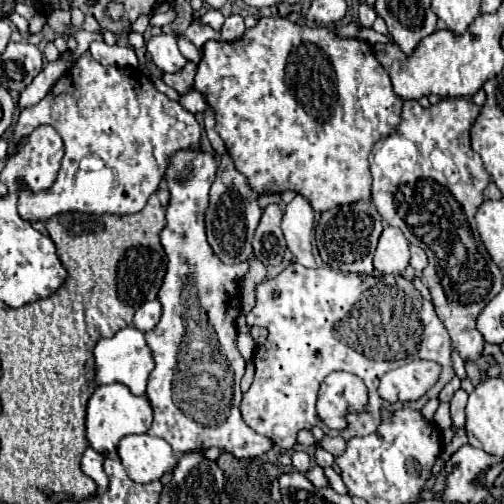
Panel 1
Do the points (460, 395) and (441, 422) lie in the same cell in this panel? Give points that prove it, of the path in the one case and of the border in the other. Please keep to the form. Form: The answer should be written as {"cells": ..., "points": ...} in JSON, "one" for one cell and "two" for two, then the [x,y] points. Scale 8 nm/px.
{"cells":"two","points":[[449,402],[450,415],[452,418],[453,427]]}

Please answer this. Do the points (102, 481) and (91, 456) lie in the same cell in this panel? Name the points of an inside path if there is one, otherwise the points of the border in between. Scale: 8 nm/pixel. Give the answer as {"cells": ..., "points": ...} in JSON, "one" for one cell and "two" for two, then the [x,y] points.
{"cells":"one","points":[[100,477],[98,458]]}

